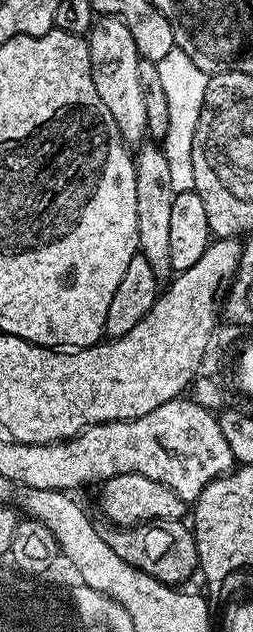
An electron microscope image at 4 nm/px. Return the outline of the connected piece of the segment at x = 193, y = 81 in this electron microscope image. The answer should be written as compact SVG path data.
M174 47L167 58L157 61L159 78L163 82L163 90L167 94L167 134L163 141L167 167L171 169L171 183L178 192L192 192L195 182L195 170L191 166L191 150L195 142L195 126L199 126L199 114L203 110L203 102L207 94L207 82L210 73L199 70L183 50Z

